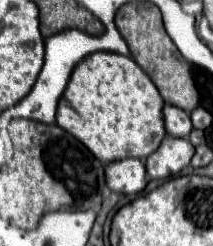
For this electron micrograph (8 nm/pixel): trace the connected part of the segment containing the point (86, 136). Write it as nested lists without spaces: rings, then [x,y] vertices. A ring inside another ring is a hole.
[[[94,52],[94,54],[86,56],[82,60],[82,64],[78,64],[74,68],[68,88],[58,104],[56,122],[60,128],[64,128],[72,136],[76,136],[94,156],[98,156],[98,160],[102,160],[102,164],[110,164],[110,162],[124,160],[124,158],[144,160],[166,138],[162,108],[164,108],[164,98],[160,96],[158,88],[130,56],[110,54],[110,52]]]

